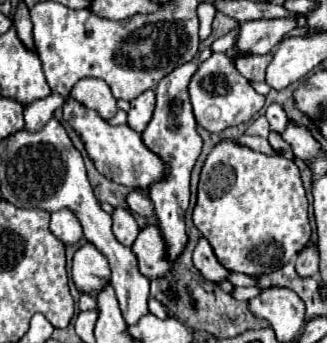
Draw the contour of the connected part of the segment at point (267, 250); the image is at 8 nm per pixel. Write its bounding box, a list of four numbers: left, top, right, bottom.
[193,141,311,277]

